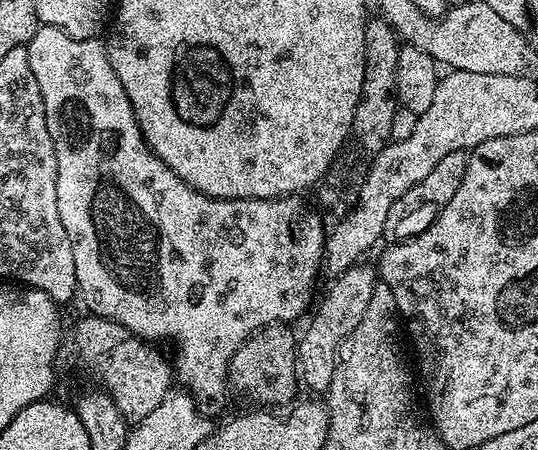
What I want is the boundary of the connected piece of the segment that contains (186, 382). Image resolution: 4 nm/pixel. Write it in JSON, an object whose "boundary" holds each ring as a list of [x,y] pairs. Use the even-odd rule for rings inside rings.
{"boundary":[[[41,25],[41,26],[39,26],[39,27],[37,27],[37,29],[36,29],[36,32],[35,32],[35,33],[34,33],[34,37],[33,37],[33,38],[32,38],[32,39],[31,39],[31,40],[30,40],[30,41],[29,41],[29,43],[28,43],[28,44],[27,44],[27,45],[26,45],[26,46],[27,46],[27,49],[28,49],[28,60],[29,60],[29,61],[30,61],[30,69],[31,69],[31,71],[33,71],[33,73],[34,73],[34,77],[35,77],[35,79],[36,79],[36,80],[37,80],[37,81],[38,81],[38,89],[39,89],[39,90],[40,90],[40,92],[41,92],[41,93],[42,93],[42,105],[43,105],[43,106],[44,106],[44,112],[45,112],[45,113],[46,113],[46,129],[50,129],[50,137],[51,137],[51,138],[52,138],[52,140],[53,140],[53,141],[54,141],[54,153],[55,153],[55,154],[56,154],[56,160],[57,160],[57,161],[58,161],[58,181],[57,181],[57,182],[56,182],[56,192],[57,192],[57,193],[58,193],[58,217],[62,217],[62,225],[66,225],[66,237],[70,237],[70,245],[71,245],[71,246],[72,246],[72,248],[73,248],[73,249],[74,249],[74,273],[75,273],[75,274],[76,274],[76,289],[77,289],[77,292],[78,292],[78,295],[79,295],[79,298],[80,298],[80,299],[81,299],[81,300],[82,300],[82,299],[83,299],[83,298],[84,298],[84,303],[85,303],[85,305],[86,305],[86,306],[88,306],[88,308],[87,308],[87,310],[88,310],[88,311],[89,311],[89,312],[91,312],[91,314],[94,314],[94,315],[101,315],[101,317],[103,317],[103,319],[109,319],[109,320],[110,320],[110,321],[114,321],[114,322],[115,322],[115,323],[117,323],[117,324],[118,324],[118,325],[122,325],[122,326],[123,326],[123,327],[125,327],[125,328],[126,328],[126,329],[130,329],[130,333],[134,333],[134,334],[135,334],[135,335],[137,335],[137,337],[138,337],[138,338],[139,338],[139,339],[147,339],[147,340],[149,340],[149,341],[151,341],[151,342],[152,342],[152,343],[153,343],[153,344],[156,344],[156,345],[165,345],[165,344],[164,344],[164,343],[173,343],[173,345],[174,345],[174,346],[176,346],[176,347],[177,347],[177,351],[176,351],[176,359],[175,359],[175,358],[174,358],[174,379],[175,379],[175,382],[176,382],[176,383],[177,383],[177,384],[179,384],[179,386],[180,386],[180,387],[181,387],[181,388],[184,388],[184,389],[186,389],[186,390],[187,390],[187,392],[188,392],[188,394],[189,394],[189,395],[191,395],[191,396],[192,396],[192,398],[193,398],[193,399],[195,399],[195,400],[196,400],[196,402],[197,402],[197,404],[199,404],[199,406],[200,406],[200,407],[201,407],[201,408],[204,408],[204,409],[209,409],[209,408],[208,408],[208,407],[212,407],[212,406],[214,406],[214,405],[215,405],[215,403],[216,403],[216,402],[218,402],[218,401],[219,401],[219,399],[220,399],[220,398],[222,398],[222,397],[223,397],[223,395],[224,395],[224,390],[226,390],[226,389],[227,389],[227,390],[229,390],[229,387],[230,387],[230,384],[229,384],[229,381],[228,381],[228,366],[229,366],[229,365],[230,365],[230,361],[231,361],[231,360],[232,360],[232,358],[233,358],[233,357],[234,357],[234,353],[238,353],[238,349],[239,349],[239,348],[240,348],[240,346],[242,346],[242,344],[244,344],[244,343],[245,343],[245,342],[246,342],[246,341],[247,341],[247,340],[248,340],[248,338],[249,338],[249,337],[251,337],[251,336],[252,336],[252,334],[254,334],[254,332],[256,332],[256,331],[260,331],[260,330],[261,330],[261,329],[263,329],[263,328],[264,328],[264,327],[268,327],[268,326],[269,326],[269,325],[271,325],[271,324],[272,324],[272,323],[282,323],[282,324],[285,324],[285,325],[288,325],[288,324],[291,324],[291,323],[292,323],[292,322],[293,322],[293,321],[292,321],[292,320],[291,320],[291,319],[296,319],[296,318],[298,318],[298,317],[299,317],[299,315],[300,315],[300,314],[302,314],[302,313],[303,313],[303,311],[304,311],[304,310],[306,310],[306,309],[307,309],[307,307],[308,307],[308,306],[310,306],[310,307],[309,307],[309,308],[311,308],[311,307],[312,307],[312,306],[313,306],[313,303],[312,303],[312,294],[314,294],[314,293],[315,293],[315,291],[316,291],[316,278],[318,278],[318,277],[319,277],[319,275],[320,275],[320,271],[321,271],[321,275],[322,275],[322,264],[323,264],[323,262],[324,262],[324,240],[325,240],[325,238],[326,238],[326,226],[325,226],[325,227],[324,227],[324,223],[323,223],[323,221],[322,221],[322,220],[320,220],[320,215],[319,215],[319,213],[318,213],[318,212],[316,212],[316,211],[311,211],[311,209],[310,209],[310,208],[308,208],[308,207],[307,207],[307,205],[306,205],[306,204],[304,204],[304,203],[303,203],[303,201],[302,201],[302,200],[300,200],[300,199],[303,199],[303,198],[300,198],[300,197],[285,197],[285,198],[283,198],[283,199],[215,199],[215,198],[214,198],[214,197],[210,197],[210,196],[209,196],[209,195],[204,195],[204,194],[203,194],[203,193],[202,193],[202,192],[201,192],[201,191],[196,191],[196,190],[195,190],[195,189],[194,189],[194,188],[193,188],[193,187],[192,187],[192,186],[191,186],[191,185],[190,185],[190,184],[188,184],[188,183],[187,183],[187,182],[186,182],[186,181],[182,181],[182,177],[178,177],[178,176],[177,176],[177,175],[175,175],[175,174],[174,174],[174,172],[172,172],[172,171],[171,171],[171,170],[170,170],[170,168],[168,168],[168,166],[167,166],[167,165],[166,165],[166,164],[165,164],[165,163],[164,163],[164,162],[163,162],[163,161],[162,161],[162,160],[160,160],[160,159],[159,159],[159,158],[158,158],[158,157],[157,157],[157,155],[156,155],[156,154],[154,154],[154,153],[153,153],[153,152],[152,152],[152,150],[151,150],[151,149],[149,149],[149,148],[148,148],[148,142],[147,142],[147,141],[146,141],[146,140],[144,140],[144,138],[143,138],[143,137],[142,137],[142,133],[141,133],[141,132],[140,132],[140,126],[139,126],[139,125],[138,125],[138,121],[137,121],[137,120],[136,120],[136,118],[135,118],[135,117],[134,117],[134,109],[133,109],[133,108],[132,108],[132,106],[131,106],[131,105],[130,105],[130,97],[126,97],[126,89],[122,89],[122,81],[118,81],[118,73],[114,73],[114,69],[113,69],[113,68],[112,68],[112,66],[111,66],[111,65],[110,65],[110,61],[109,61],[109,60],[108,60],[108,49],[107,49],[107,46],[105,46],[105,44],[104,44],[104,43],[103,43],[103,42],[101,42],[101,40],[100,40],[100,39],[99,39],[99,38],[95,38],[95,39],[75,39],[75,38],[74,38],[74,37],[70,37],[70,33],[62,33],[62,29],[58,29],[58,28],[57,28],[57,27],[45,27],[45,26],[43,26],[43,25]]]}

